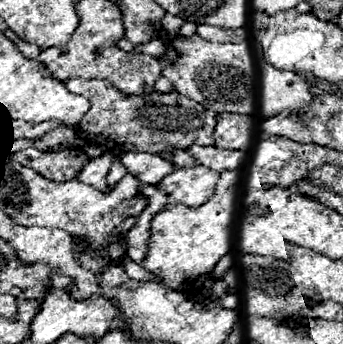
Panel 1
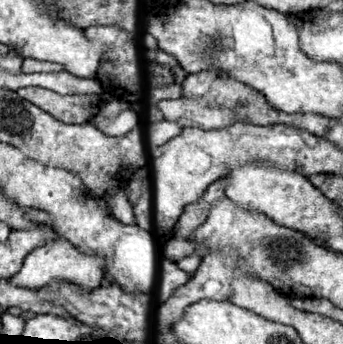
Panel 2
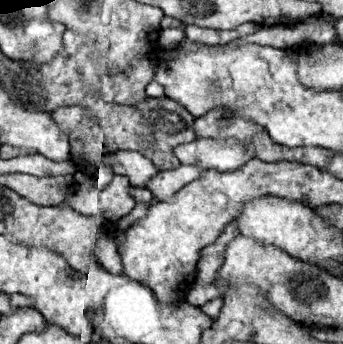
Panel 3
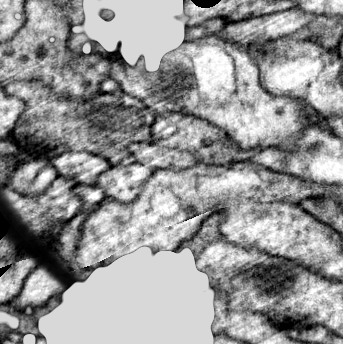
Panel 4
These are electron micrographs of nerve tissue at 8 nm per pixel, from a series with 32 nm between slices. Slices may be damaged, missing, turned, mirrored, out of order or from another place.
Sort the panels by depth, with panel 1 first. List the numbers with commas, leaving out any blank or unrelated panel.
1, 4, 2, 3

